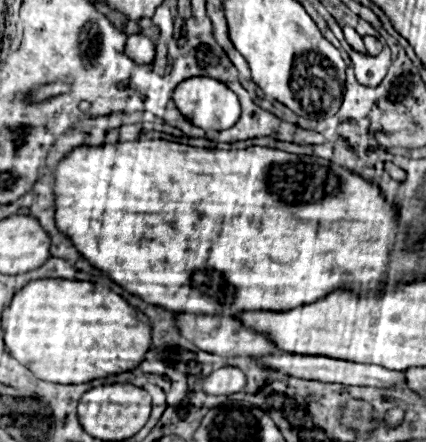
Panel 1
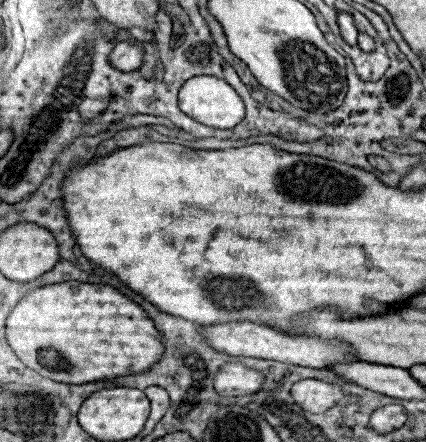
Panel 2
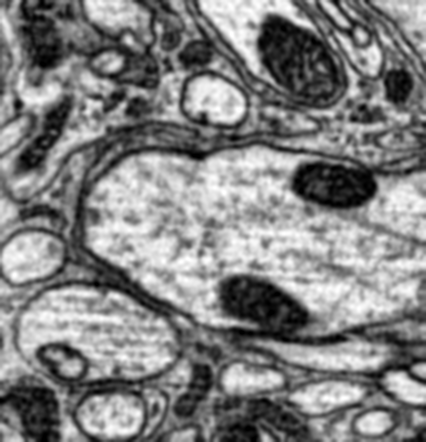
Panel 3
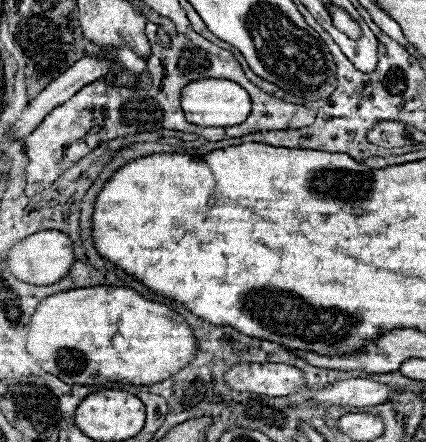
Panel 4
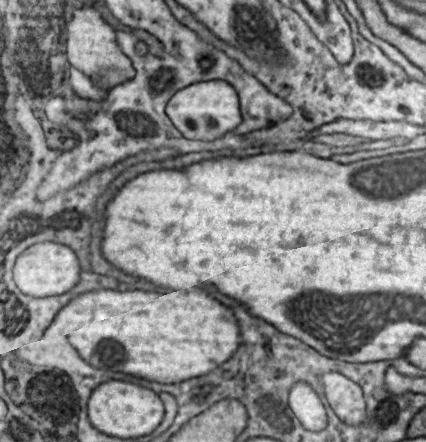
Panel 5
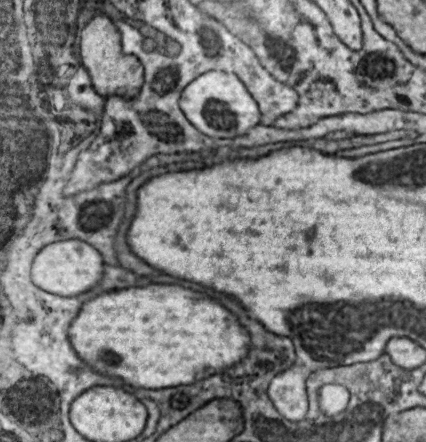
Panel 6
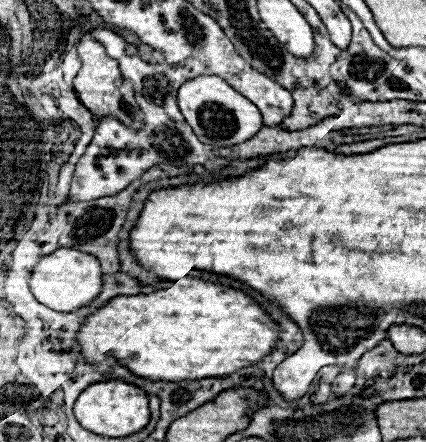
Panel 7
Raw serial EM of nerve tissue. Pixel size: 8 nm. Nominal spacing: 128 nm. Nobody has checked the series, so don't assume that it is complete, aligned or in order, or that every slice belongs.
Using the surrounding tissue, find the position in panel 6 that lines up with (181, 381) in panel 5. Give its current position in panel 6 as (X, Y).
(168, 386)

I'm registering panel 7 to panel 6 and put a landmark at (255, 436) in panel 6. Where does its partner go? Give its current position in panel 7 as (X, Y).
(263, 429)

